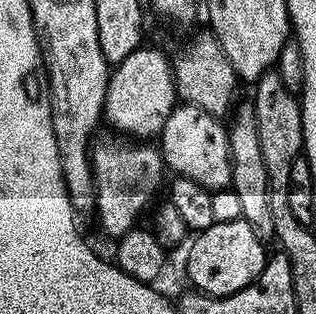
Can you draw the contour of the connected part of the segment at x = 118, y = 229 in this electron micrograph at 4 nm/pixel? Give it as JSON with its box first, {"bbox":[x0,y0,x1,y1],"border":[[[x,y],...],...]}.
{"bbox":[91,137,167,239],"border":[[[113,137],[106,141],[98,140],[91,149],[93,182],[97,188],[95,214],[97,213],[97,221],[101,224],[102,231],[110,239],[122,237],[124,233],[135,228],[140,222],[137,220],[140,219],[141,212],[152,203],[153,196],[160,189],[162,192],[165,173],[167,174],[165,158],[162,157],[160,148],[153,146],[152,149],[149,146],[152,144],[149,143],[130,143],[128,140]]]}

